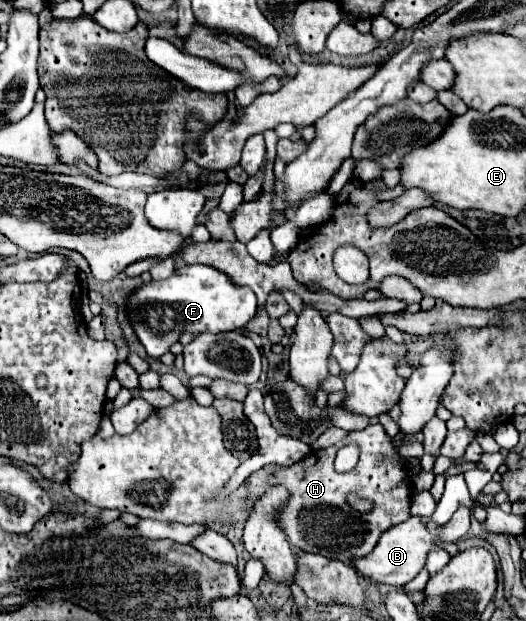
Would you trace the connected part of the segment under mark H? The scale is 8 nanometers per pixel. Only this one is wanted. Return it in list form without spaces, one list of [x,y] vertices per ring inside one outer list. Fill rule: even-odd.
[[[370,424],[364,430],[350,432],[338,444],[332,444],[322,450],[312,450],[298,464],[272,470],[270,466],[254,472],[248,480],[248,506],[254,506],[254,500],[264,494],[266,484],[282,484],[290,490],[292,498],[286,510],[280,514],[280,524],[286,530],[288,540],[294,548],[300,548],[310,554],[322,554],[326,558],[342,560],[354,564],[354,560],[368,556],[378,544],[382,532],[408,520],[410,504],[414,496],[410,472],[402,466],[398,448],[394,446],[390,434],[380,424]],[[356,442],[360,446],[360,460],[350,472],[336,472],[334,458],[342,446]],[[384,454],[382,462],[376,462],[376,456]],[[348,494],[358,494],[372,502],[372,510],[358,512],[348,504]]]

